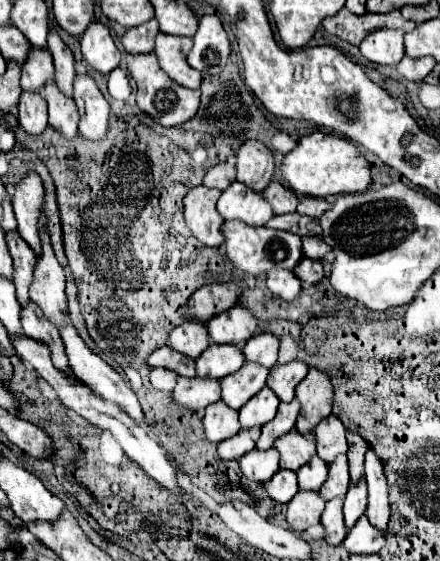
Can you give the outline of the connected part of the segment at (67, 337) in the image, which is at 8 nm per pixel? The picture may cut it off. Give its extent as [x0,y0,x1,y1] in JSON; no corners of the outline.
[59,323,145,425]

